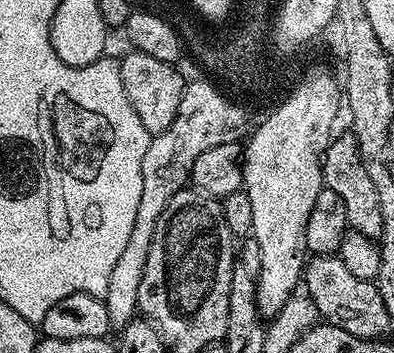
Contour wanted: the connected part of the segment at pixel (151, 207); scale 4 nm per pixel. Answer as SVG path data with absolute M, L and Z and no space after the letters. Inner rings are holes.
M188 81L184 85L173 124L169 124L165 132L154 135L145 152L145 160L141 164L141 204L137 204L133 236L129 236L129 244L109 280L105 299L112 327L122 328L136 317L139 309L137 292L141 288L141 276L145 276L145 260L153 244L153 232L157 232L157 220L161 220L161 212L165 212L169 200L188 185L197 158L203 152L209 152L209 148L217 148L226 142L239 142L248 133L246 112L233 99L226 98L222 94L224 91L212 82Z

